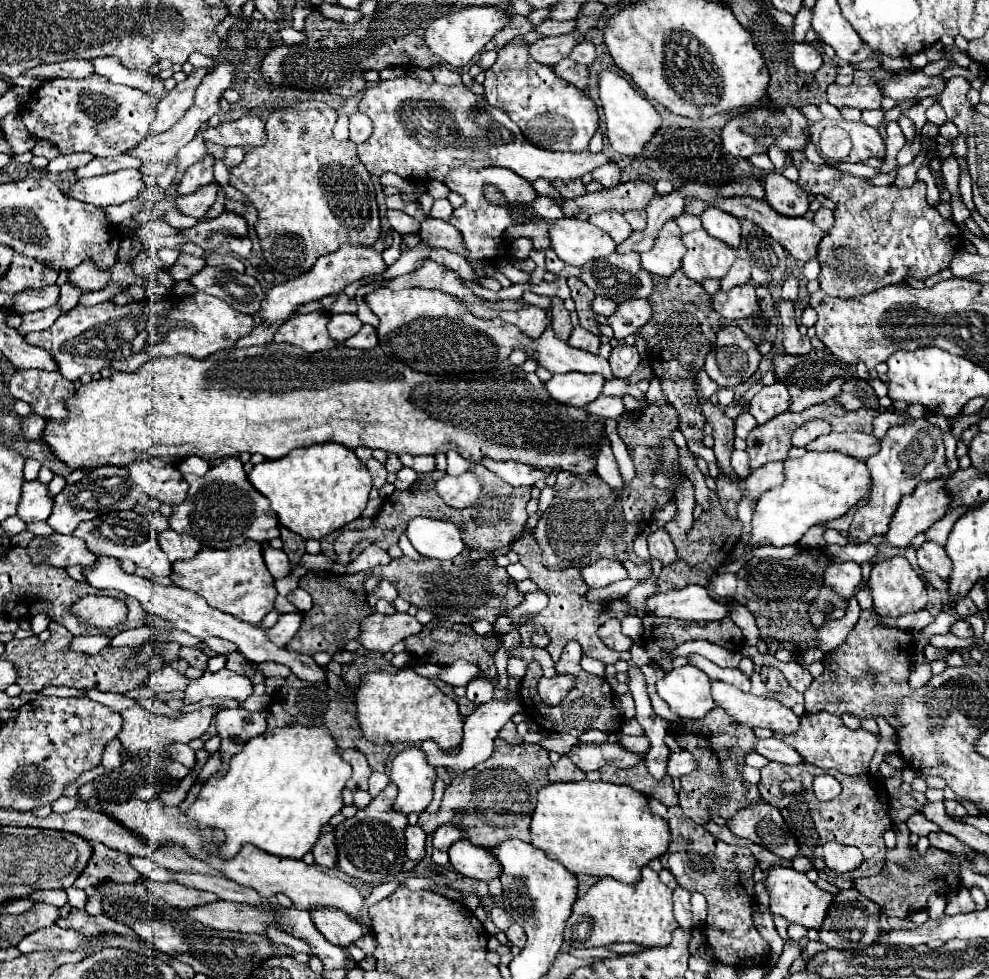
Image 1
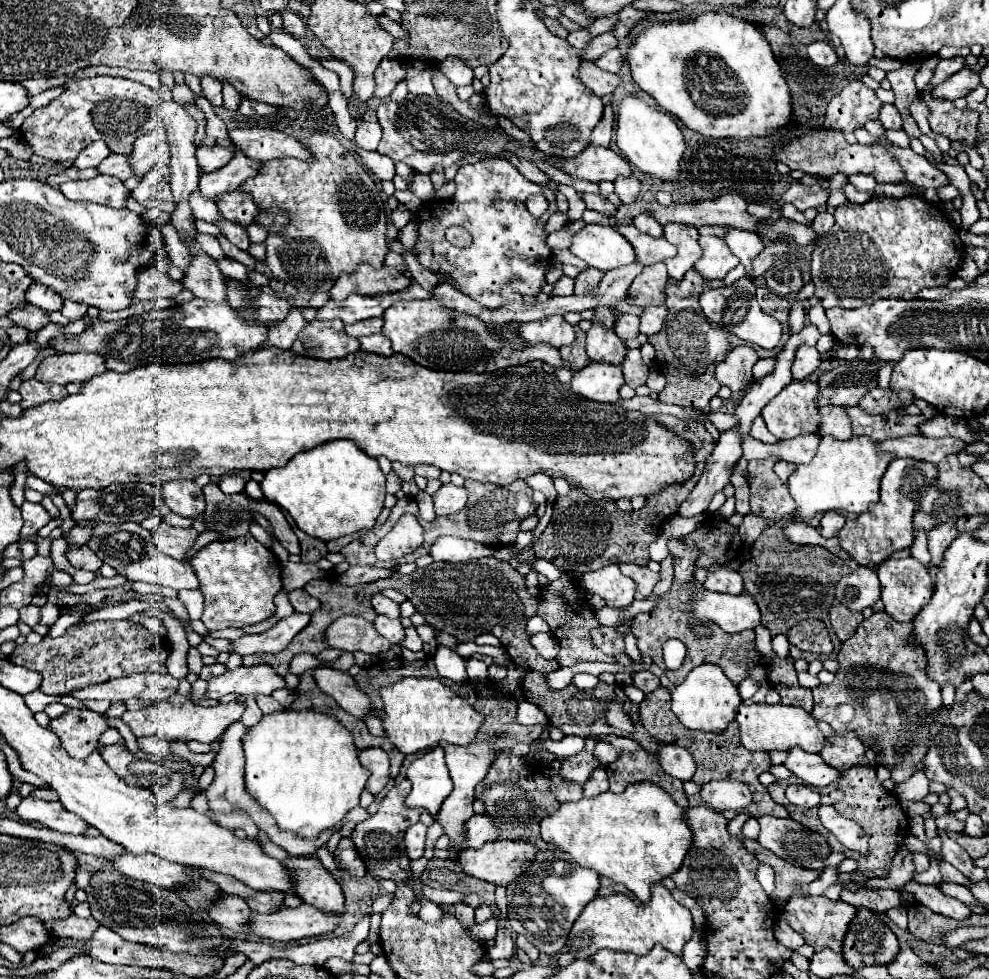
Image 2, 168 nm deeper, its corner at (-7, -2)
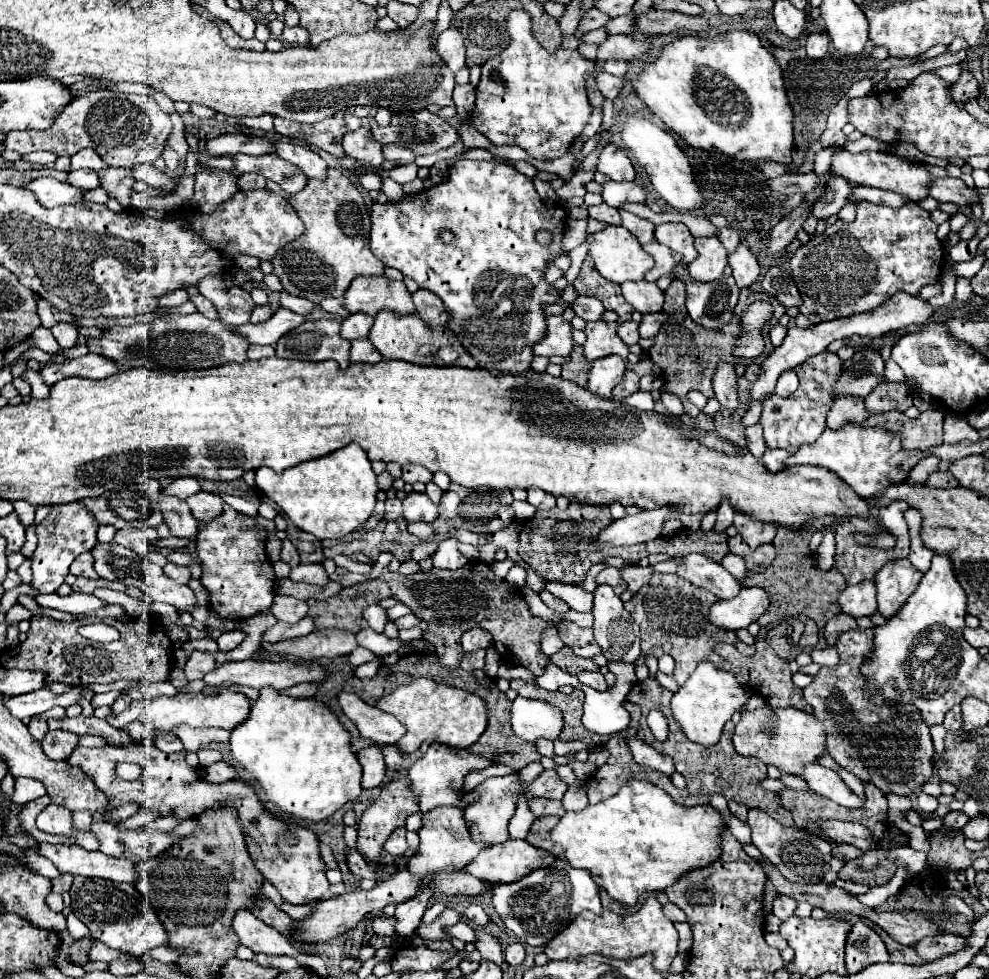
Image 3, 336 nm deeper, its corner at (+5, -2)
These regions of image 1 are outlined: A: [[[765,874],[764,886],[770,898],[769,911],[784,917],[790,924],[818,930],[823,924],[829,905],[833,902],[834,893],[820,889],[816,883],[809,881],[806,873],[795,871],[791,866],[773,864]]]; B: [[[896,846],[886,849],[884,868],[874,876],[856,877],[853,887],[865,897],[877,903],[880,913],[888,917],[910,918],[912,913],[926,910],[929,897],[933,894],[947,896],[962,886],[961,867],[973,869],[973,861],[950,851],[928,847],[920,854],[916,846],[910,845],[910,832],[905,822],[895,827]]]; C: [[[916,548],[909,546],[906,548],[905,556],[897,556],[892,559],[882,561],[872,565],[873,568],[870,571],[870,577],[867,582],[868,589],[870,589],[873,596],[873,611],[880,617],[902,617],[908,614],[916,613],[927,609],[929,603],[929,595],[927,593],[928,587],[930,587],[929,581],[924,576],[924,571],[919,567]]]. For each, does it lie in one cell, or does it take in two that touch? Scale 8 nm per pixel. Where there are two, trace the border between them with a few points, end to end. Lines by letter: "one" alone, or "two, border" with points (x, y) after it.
A: one
B: one
C: two, border (905, 556), (911, 568), (928, 586)

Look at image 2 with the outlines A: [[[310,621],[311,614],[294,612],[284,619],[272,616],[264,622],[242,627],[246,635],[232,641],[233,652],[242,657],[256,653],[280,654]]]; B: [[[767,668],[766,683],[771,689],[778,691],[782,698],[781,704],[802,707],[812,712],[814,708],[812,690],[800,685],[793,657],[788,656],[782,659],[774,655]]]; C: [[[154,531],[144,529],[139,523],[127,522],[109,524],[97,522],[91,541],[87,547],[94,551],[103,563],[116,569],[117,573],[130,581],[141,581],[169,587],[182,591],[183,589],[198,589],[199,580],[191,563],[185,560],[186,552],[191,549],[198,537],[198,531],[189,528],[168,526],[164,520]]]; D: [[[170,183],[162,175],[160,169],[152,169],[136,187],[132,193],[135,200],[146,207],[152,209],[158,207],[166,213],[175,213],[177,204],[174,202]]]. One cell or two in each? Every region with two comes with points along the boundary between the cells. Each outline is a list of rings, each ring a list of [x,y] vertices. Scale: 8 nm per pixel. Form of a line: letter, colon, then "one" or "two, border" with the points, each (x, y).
A: two, border (277, 621), (262, 632), (246, 634)
B: one
C: two, border (151, 531), (152, 542), (162, 552), (178, 560), (184, 560)
D: one

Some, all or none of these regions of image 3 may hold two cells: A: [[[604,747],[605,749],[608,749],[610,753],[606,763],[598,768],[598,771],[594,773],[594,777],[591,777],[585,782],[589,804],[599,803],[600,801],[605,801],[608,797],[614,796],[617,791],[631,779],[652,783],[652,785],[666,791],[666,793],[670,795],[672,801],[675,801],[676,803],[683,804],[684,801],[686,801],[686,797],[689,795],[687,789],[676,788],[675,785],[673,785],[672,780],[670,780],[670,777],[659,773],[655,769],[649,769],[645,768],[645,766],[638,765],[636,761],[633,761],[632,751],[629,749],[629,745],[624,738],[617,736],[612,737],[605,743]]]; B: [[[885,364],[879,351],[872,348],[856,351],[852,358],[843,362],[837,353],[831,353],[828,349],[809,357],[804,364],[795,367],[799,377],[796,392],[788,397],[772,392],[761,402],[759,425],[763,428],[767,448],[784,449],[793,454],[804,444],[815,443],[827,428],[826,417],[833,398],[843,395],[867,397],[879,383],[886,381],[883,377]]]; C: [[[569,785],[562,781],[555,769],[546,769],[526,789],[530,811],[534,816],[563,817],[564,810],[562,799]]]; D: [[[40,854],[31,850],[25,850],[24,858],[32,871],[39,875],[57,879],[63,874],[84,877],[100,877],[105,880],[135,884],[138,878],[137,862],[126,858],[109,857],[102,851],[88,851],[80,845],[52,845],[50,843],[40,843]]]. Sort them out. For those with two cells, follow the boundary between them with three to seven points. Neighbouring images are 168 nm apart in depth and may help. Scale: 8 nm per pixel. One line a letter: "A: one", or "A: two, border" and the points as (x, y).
A: one
B: two, border (842, 362), (839, 375), (834, 381), (832, 388), (835, 396)
C: two, border (529, 800), (536, 796), (546, 796), (561, 800)
D: two, border (40, 854), (46, 856), (63, 873)

